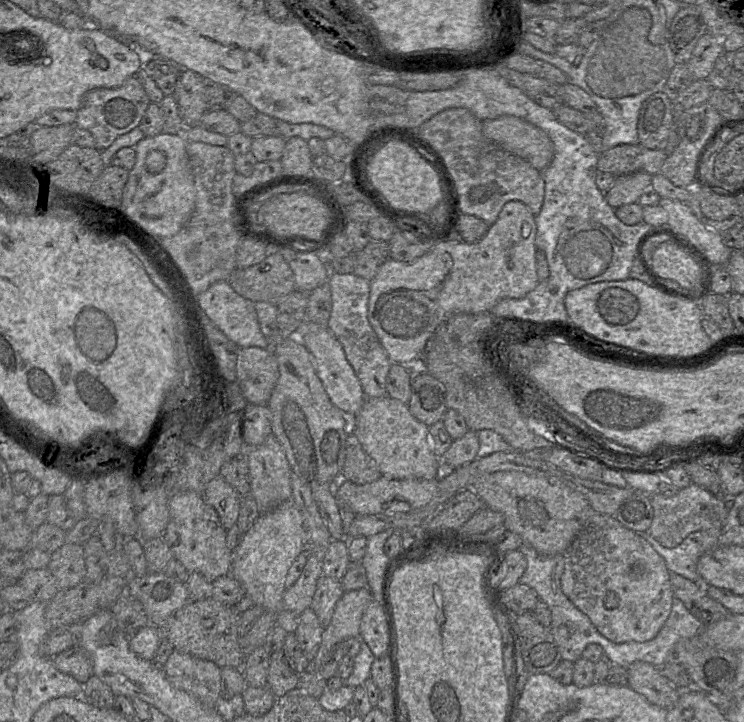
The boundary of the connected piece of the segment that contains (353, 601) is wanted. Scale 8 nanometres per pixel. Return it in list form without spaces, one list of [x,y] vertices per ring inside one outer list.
[[[368,587],[346,591],[337,601],[329,625],[324,629],[322,642],[313,660],[309,661],[309,670],[315,671],[324,657],[340,642],[360,636],[360,624],[363,613],[373,599]]]

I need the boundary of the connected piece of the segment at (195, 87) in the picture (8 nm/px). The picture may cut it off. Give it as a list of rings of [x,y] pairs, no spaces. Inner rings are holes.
[[[182,69],[172,94],[177,102],[179,115],[184,127],[199,124],[202,116],[208,111],[205,103],[207,81],[194,71]]]

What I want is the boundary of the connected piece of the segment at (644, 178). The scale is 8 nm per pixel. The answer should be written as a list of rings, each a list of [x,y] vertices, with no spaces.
[[[634,172],[616,176],[612,186],[604,192],[606,202],[612,208],[637,203],[639,197],[651,187],[652,175]]]

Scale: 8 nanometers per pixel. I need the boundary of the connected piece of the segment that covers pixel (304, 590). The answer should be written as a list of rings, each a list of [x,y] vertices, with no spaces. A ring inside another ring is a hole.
[[[310,554],[300,577],[284,592],[283,609],[301,614],[309,608],[321,575],[323,575],[322,559]]]

